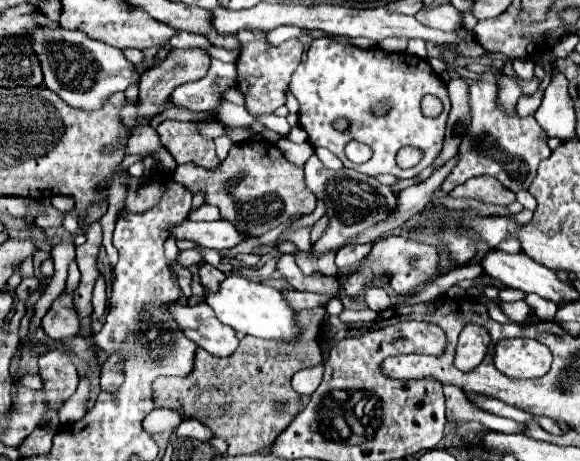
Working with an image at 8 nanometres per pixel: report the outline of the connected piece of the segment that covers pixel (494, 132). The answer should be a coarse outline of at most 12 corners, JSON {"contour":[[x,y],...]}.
{"contour":[[495,82],[469,84],[469,130],[443,180],[495,176],[527,190],[551,156],[533,116],[505,112]]}

